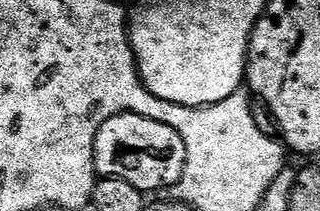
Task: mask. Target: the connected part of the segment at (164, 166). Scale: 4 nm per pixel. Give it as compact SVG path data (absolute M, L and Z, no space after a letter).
M123 112L121 116L102 122L94 138L94 166L100 178L118 178L130 182L139 192L151 194L159 188L171 190L186 170L186 142L174 126L163 124L161 120L142 118L133 112Z

